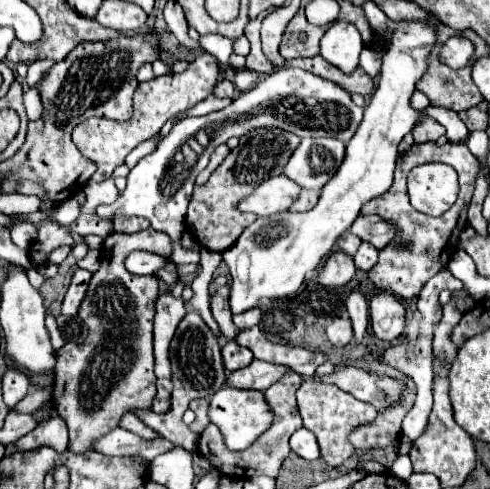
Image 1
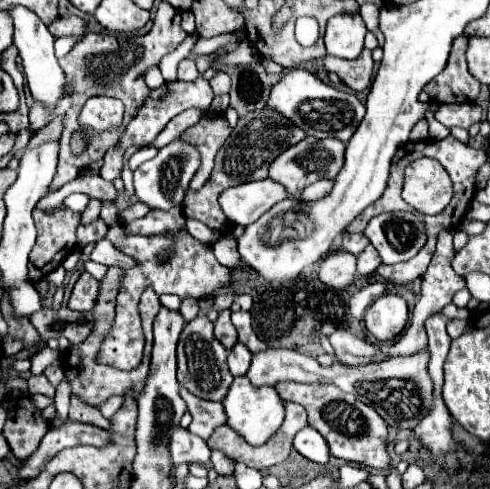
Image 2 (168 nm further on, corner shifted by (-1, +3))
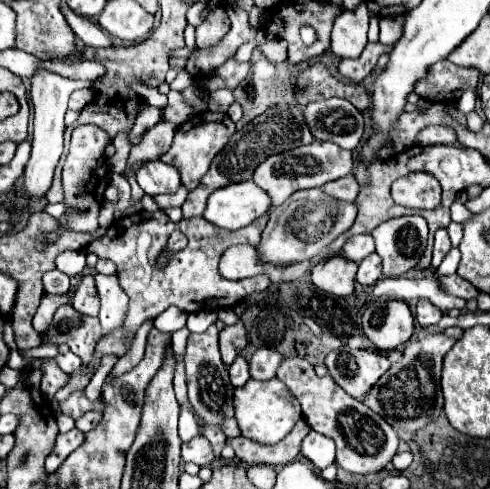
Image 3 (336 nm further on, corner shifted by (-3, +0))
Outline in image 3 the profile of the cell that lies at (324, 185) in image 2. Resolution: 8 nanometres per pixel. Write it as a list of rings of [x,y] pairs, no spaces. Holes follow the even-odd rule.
[[[353,174],[328,182],[322,185],[322,191],[330,197],[342,199],[342,201],[354,201],[359,193],[359,185]]]

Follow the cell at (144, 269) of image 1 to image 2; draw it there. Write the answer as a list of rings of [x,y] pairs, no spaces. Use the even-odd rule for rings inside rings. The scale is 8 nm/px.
[[[100,240],[96,242],[92,254],[90,254],[90,260],[94,262],[100,262],[104,266],[118,266],[118,268],[132,268],[134,262],[130,260],[130,256],[118,252],[108,240]]]

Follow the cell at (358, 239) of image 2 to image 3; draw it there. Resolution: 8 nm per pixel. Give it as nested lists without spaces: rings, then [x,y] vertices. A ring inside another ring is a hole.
[[[352,235],[346,245],[342,247],[342,255],[360,263],[364,257],[374,253],[374,239],[372,235]]]

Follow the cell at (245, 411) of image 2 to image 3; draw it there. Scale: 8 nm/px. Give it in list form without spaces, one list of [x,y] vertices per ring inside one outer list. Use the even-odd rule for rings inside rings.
[[[250,379],[244,387],[238,387],[234,391],[234,417],[238,421],[240,433],[256,443],[270,445],[282,441],[294,423],[302,417],[302,409],[296,401],[296,397],[290,395],[286,385],[278,379],[270,381],[254,381]]]

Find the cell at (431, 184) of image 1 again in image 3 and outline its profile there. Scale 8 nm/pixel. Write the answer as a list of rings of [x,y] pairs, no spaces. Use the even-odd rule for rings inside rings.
[[[412,171],[392,185],[392,199],[410,209],[436,209],[442,203],[442,187],[426,171]]]

